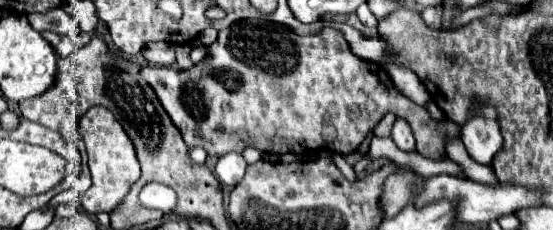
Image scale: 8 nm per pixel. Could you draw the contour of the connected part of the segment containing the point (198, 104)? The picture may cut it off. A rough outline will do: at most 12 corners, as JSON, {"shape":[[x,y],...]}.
{"shape":[[324,28],[220,30],[142,66],[208,156],[356,152],[386,112],[444,160],[458,124]]}

